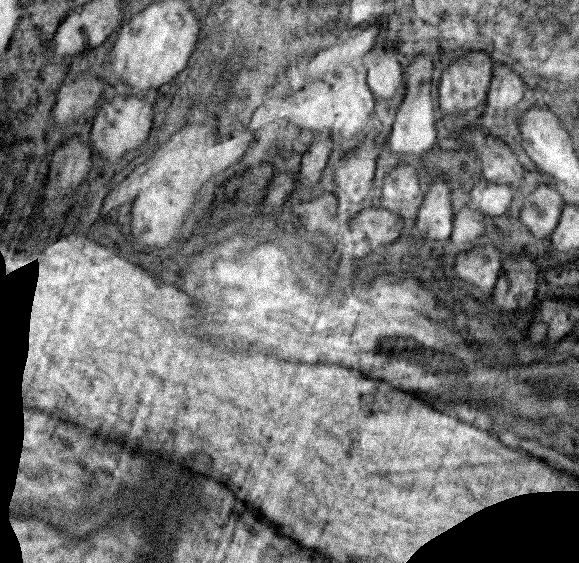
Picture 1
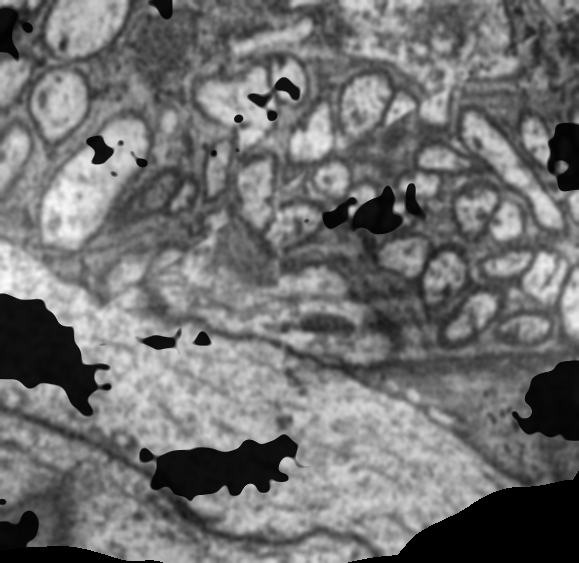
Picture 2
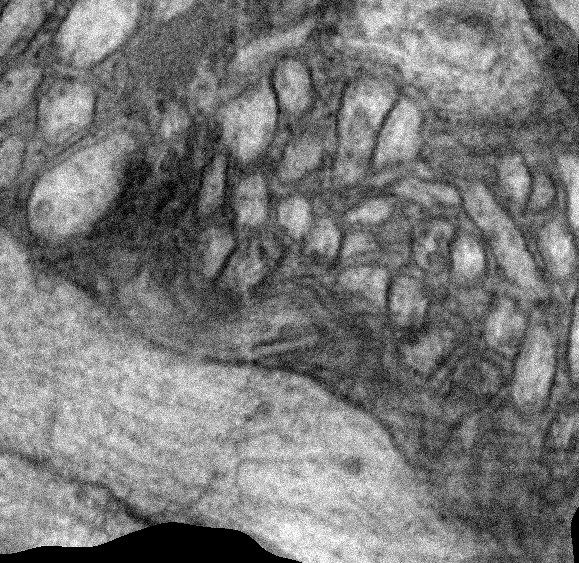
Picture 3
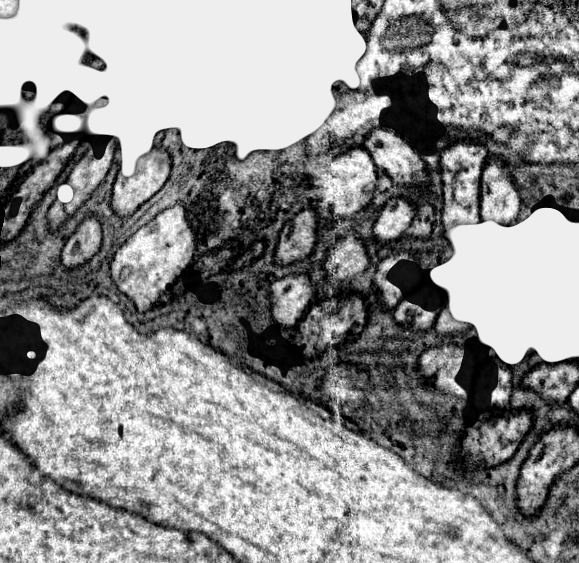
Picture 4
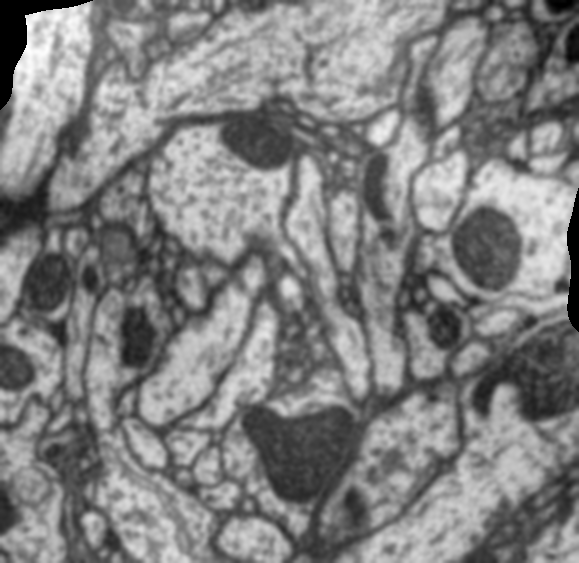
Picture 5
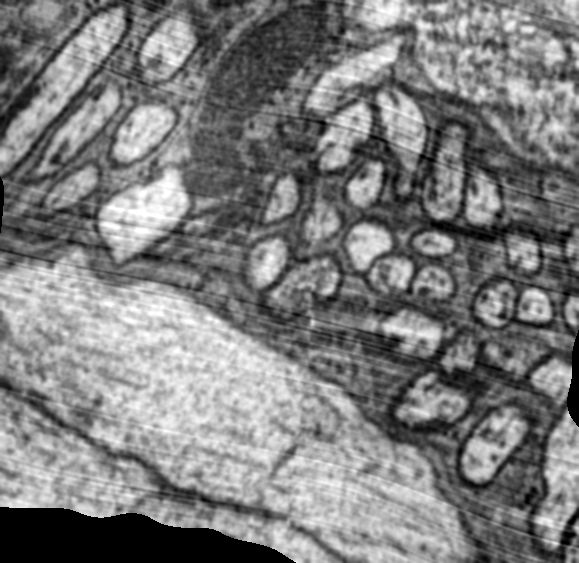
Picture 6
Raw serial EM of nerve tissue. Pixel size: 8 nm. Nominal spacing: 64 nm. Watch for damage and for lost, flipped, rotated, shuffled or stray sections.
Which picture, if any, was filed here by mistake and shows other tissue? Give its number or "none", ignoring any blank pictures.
5

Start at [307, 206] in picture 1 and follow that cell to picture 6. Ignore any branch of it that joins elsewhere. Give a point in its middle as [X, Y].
[269, 259]

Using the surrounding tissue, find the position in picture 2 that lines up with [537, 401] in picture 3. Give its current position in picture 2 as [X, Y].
[578, 352]

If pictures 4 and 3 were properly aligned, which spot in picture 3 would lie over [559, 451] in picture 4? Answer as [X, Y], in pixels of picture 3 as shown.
[465, 392]

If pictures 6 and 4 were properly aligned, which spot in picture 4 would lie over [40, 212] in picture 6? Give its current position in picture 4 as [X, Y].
[59, 277]

